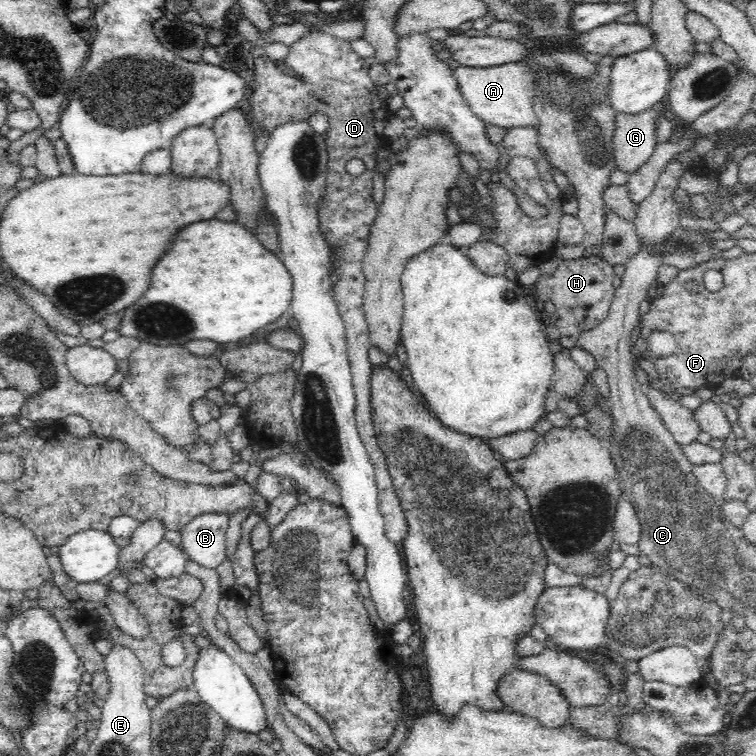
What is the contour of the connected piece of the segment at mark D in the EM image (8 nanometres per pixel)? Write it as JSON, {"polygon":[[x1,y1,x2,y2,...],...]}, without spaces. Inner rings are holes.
{"polygon":[[312,26,312,32,291,44,288,55,281,61,294,74,284,74,279,70,277,61,265,54,255,58,251,82,253,91,248,106,254,126,259,127,260,133,263,131,269,134,268,138,276,126,290,122,290,118,308,119,315,112,328,116,328,129,324,133,328,149,326,192,319,202,319,227,331,248,334,276,338,276,333,288,333,298,346,326,347,355,356,394,355,421,369,459,375,466,379,509,384,515,386,538,396,545,406,536,407,522,389,473,386,455,379,447,371,419,370,377,373,365,368,359,368,351,373,345,363,312,365,275,362,265,371,226,380,206,376,204,372,194,376,163,374,152,392,141,389,135,384,134,384,126,391,112,384,98,378,94,378,85,374,83,371,72,364,70,363,58,352,50,349,41,340,40],[352,158,360,158,365,164,365,171,357,177,346,170,346,164]]}

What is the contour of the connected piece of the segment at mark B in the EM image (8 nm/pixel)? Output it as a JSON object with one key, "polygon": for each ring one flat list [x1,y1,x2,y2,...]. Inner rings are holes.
{"polygon":[[204,513,181,528,183,550,190,560,206,568,218,568,226,560,228,522,230,515,226,513]]}

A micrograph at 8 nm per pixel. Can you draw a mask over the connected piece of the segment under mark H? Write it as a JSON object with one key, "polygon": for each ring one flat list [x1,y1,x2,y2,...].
{"polygon":[[585,256,573,260,560,258,556,272,548,276,540,276,534,284,536,298,542,301,552,301,554,312,551,322,558,327,562,347,570,349,576,346,580,334,598,326,609,314,615,296,614,266,601,256]]}

